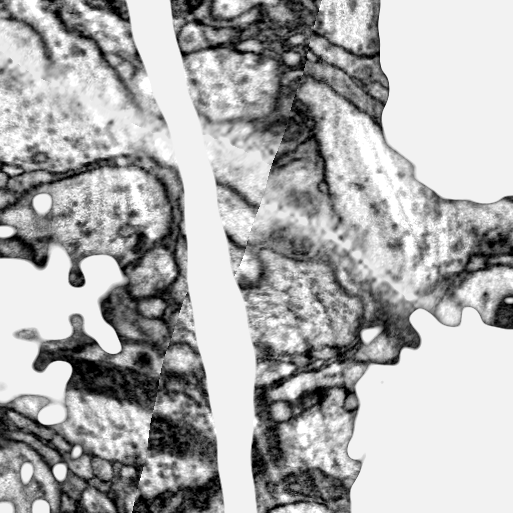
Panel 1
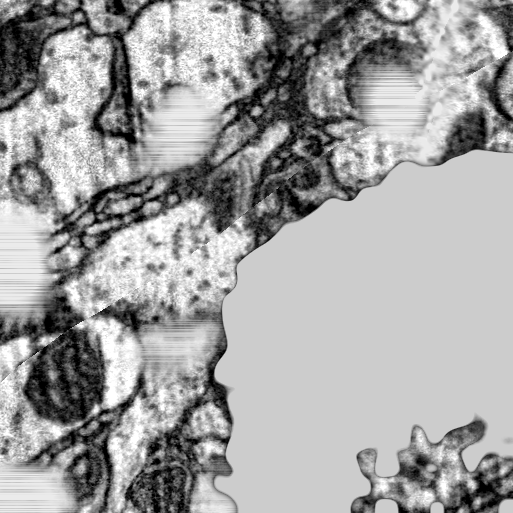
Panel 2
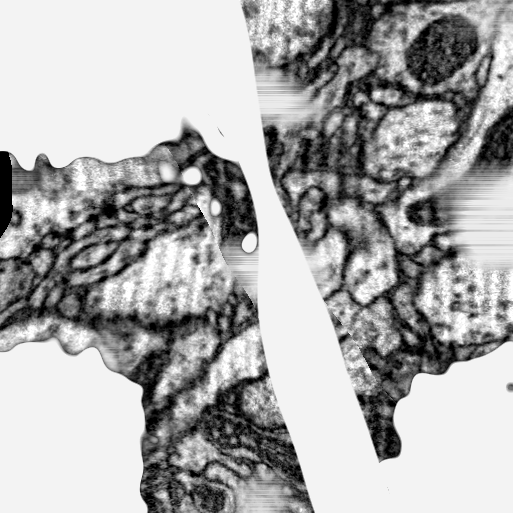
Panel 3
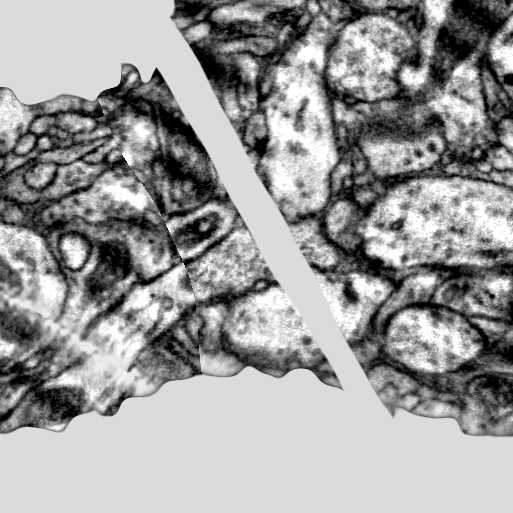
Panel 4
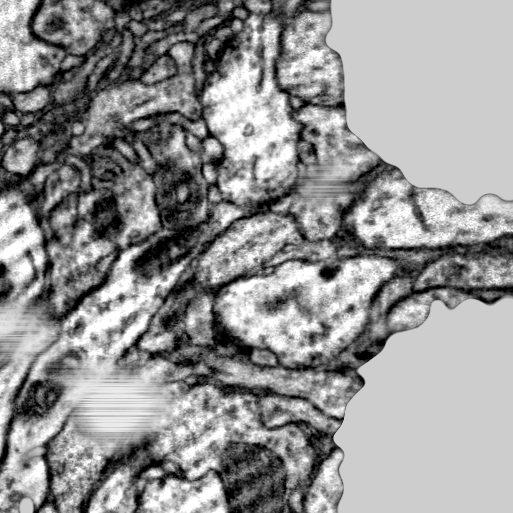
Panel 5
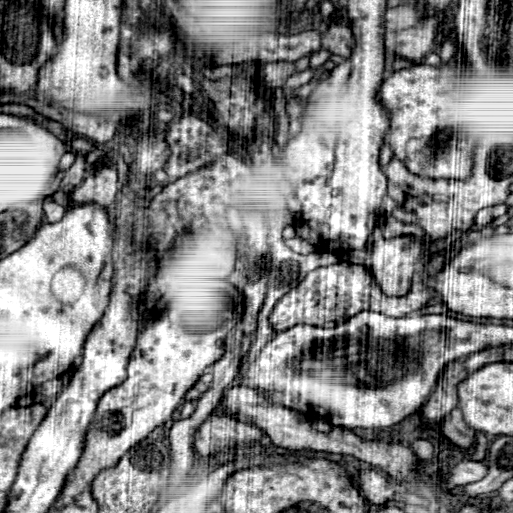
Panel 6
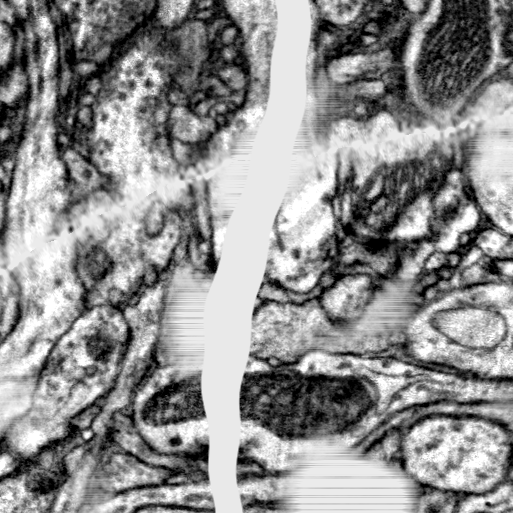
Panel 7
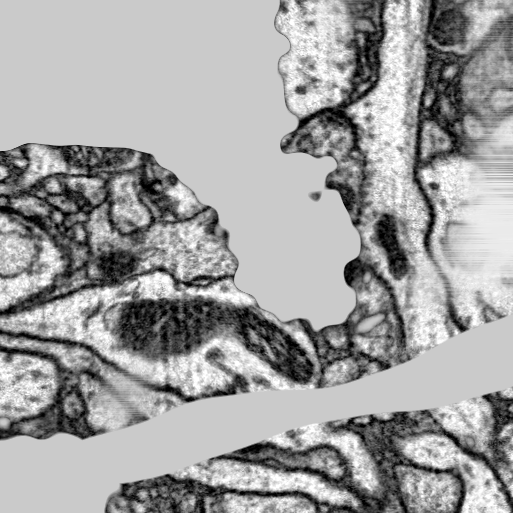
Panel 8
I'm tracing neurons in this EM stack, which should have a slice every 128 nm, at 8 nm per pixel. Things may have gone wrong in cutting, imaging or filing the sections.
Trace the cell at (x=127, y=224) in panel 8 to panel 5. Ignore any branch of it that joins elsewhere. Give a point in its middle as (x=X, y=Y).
(x=319, y=218)

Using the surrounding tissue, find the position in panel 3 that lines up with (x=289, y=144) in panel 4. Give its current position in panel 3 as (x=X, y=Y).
(x=346, y=228)

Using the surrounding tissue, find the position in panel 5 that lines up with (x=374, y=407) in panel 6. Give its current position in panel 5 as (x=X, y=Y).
(x=317, y=348)

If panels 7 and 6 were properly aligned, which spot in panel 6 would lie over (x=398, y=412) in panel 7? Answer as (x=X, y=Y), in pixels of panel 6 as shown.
(x=461, y=367)

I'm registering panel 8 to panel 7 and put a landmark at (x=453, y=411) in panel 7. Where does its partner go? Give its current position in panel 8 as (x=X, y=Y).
(x=29, y=342)

